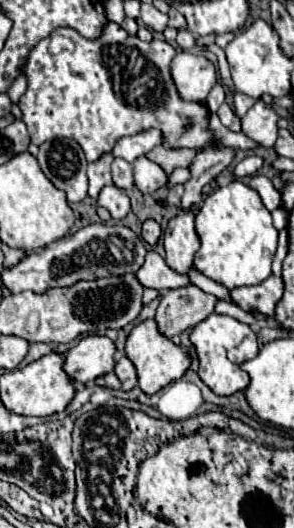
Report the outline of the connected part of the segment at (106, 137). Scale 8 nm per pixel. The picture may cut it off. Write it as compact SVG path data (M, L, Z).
M107 22L101 36L95 40L83 38L75 30L63 30L75 48L73 52L63 50L53 54L49 50L49 38L41 40L27 56L25 76L27 76L27 92L19 100L19 108L23 112L23 122L31 134L33 144L43 144L53 138L75 138L83 148L87 160L97 160L101 154L111 152L117 138L133 136L143 130L157 128L163 134L163 146L171 150L179 148L203 148L213 132L209 130L209 110L201 102L185 102L171 78L171 60L175 58L175 48L165 40L141 42L137 36L127 34L119 24Z

